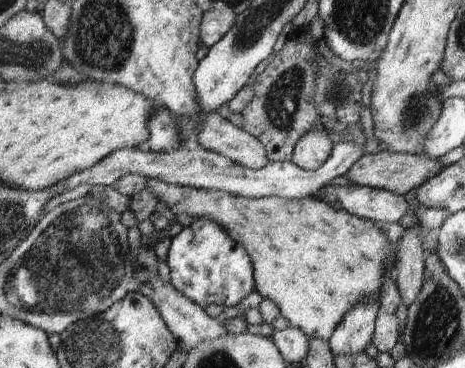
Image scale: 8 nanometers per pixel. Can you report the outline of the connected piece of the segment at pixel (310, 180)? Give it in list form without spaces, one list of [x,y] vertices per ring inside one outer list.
[[[197,141],[188,142],[183,148],[179,148],[174,152],[144,152],[139,148],[123,148],[118,149],[90,167],[89,169],[74,173],[71,177],[64,179],[52,185],[48,190],[50,194],[55,197],[65,191],[75,189],[79,185],[113,185],[120,177],[129,174],[141,174],[146,178],[153,178],[166,184],[182,185],[185,187],[202,189],[202,190],[223,190],[234,196],[245,196],[246,198],[262,198],[267,196],[279,196],[287,199],[299,199],[304,197],[313,196],[314,193],[324,185],[330,184],[332,179],[339,175],[345,176],[348,169],[364,154],[365,145],[361,145],[355,142],[340,141],[338,144],[334,144],[332,147],[330,156],[327,161],[323,163],[319,169],[316,170],[304,170],[298,165],[295,165],[292,161],[282,162],[269,162],[265,167],[258,170],[252,170],[248,167],[239,165],[234,161],[231,161],[228,157],[219,155],[218,153],[206,150],[201,147]]]

